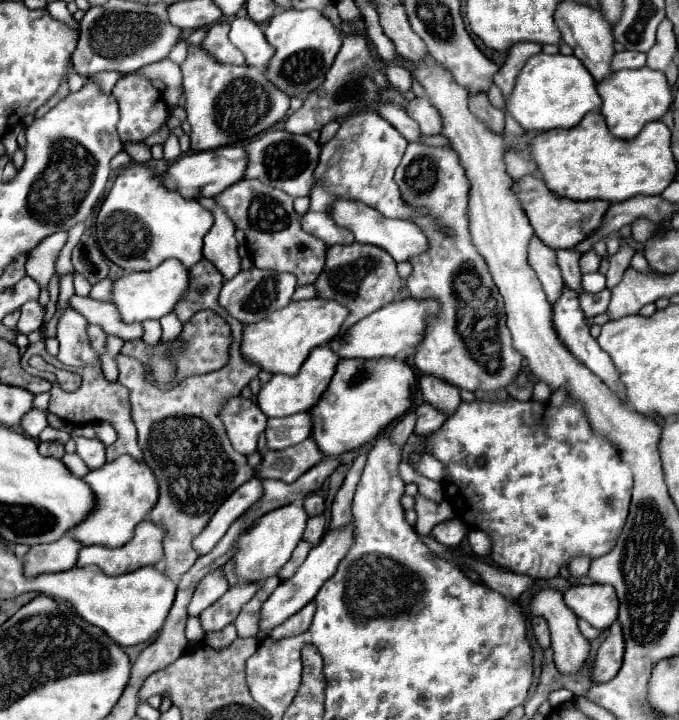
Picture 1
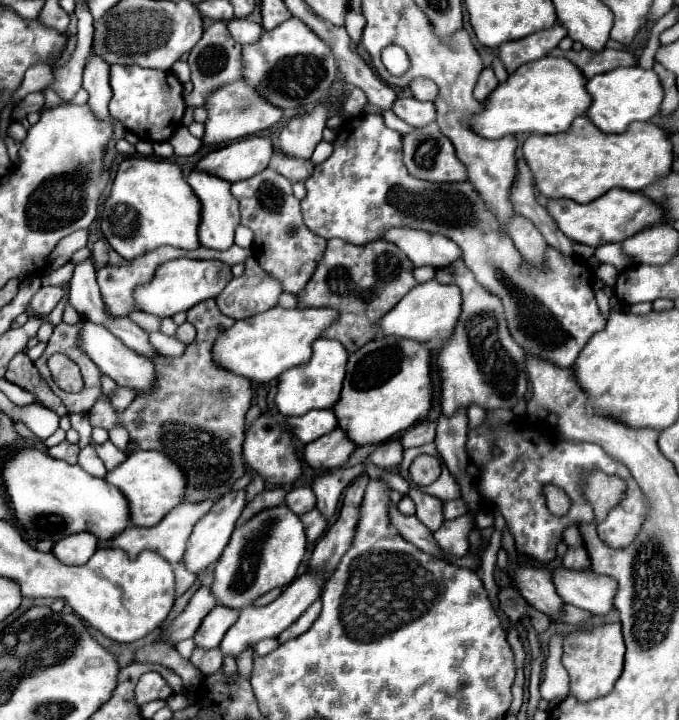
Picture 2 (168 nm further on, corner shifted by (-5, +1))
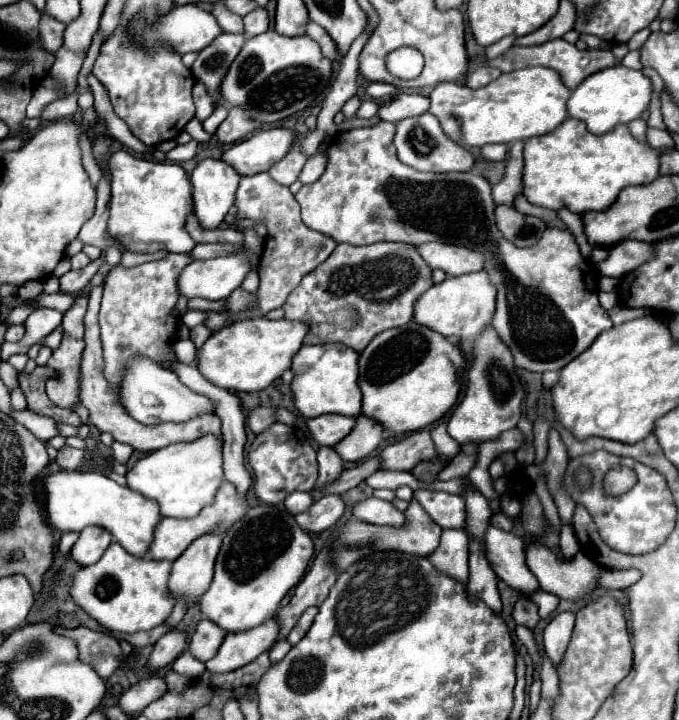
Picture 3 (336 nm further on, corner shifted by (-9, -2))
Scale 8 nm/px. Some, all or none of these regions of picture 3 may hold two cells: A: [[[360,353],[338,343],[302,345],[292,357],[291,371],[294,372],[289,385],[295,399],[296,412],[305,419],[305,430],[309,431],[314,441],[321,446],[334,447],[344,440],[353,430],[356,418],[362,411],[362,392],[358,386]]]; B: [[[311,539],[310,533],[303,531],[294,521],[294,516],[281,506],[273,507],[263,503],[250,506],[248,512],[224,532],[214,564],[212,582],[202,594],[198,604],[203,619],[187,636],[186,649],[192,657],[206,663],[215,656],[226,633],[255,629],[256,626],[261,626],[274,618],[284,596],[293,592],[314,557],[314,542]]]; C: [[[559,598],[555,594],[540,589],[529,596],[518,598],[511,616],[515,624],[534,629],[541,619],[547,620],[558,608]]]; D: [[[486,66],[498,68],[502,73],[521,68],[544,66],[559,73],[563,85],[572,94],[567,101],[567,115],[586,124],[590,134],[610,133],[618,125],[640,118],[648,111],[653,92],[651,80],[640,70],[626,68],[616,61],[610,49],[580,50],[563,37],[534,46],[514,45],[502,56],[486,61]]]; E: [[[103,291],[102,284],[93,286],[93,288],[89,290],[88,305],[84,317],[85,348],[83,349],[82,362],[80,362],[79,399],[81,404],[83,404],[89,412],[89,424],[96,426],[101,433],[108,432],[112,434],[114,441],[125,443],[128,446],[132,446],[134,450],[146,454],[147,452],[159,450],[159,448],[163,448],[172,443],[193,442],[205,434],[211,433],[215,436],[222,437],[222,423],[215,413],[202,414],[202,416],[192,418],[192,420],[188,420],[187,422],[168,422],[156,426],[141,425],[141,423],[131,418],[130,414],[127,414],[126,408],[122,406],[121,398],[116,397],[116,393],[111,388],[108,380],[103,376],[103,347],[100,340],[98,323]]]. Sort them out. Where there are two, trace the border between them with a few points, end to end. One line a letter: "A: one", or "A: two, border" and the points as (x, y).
A: two, border (355, 418), (340, 413), (323, 413), (305, 420)
B: two, border (203, 618), (210, 619), (225, 633)
C: two, border (527, 596), (534, 603), (538, 615), (542, 618)
D: two, border (618, 64), (594, 71), (571, 90)
E: one

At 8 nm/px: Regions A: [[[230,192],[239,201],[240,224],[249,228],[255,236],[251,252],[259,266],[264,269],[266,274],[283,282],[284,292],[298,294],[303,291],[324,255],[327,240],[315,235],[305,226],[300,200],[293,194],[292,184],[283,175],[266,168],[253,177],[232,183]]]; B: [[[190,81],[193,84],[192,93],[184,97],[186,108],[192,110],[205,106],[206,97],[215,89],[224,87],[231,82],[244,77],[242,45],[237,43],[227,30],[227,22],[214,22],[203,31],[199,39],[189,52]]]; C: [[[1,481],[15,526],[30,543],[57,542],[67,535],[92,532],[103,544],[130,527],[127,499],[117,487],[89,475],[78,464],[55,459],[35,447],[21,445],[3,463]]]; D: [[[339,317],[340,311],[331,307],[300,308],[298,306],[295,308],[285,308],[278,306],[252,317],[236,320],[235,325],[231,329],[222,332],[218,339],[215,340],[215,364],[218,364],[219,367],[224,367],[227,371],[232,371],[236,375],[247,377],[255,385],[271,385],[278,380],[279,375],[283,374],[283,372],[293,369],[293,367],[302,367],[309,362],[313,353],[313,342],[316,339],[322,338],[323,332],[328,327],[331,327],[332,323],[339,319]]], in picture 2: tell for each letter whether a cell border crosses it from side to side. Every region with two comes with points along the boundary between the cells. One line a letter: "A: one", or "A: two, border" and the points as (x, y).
A: one
B: one
C: one
D: one

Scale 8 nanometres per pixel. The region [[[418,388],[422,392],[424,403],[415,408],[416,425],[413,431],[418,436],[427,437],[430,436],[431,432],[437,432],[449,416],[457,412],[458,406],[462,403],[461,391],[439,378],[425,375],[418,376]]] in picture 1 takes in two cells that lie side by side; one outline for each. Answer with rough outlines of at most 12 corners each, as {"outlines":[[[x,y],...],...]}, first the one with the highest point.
{"outlines":[[[420,375],[424,402],[447,418],[462,403],[461,391],[439,378]],[[424,402],[415,408],[414,434],[430,436],[448,419]]]}

